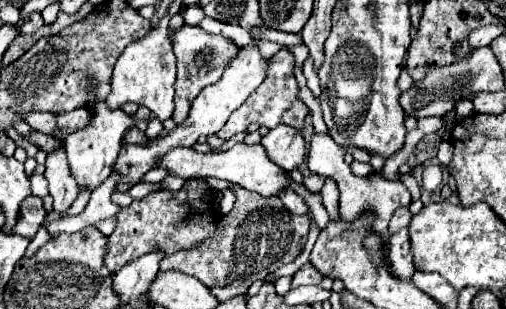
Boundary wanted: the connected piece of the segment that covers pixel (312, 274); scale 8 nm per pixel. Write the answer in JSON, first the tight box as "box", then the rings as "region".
{"box":[292,262,322,288],"region":[[[308,262],[304,264],[292,278],[292,288],[298,288],[302,284],[320,284],[322,282],[322,276],[318,274],[318,270]]]}

